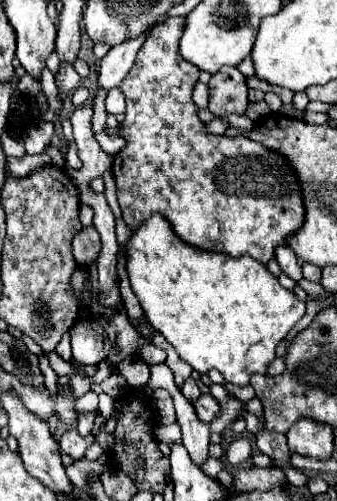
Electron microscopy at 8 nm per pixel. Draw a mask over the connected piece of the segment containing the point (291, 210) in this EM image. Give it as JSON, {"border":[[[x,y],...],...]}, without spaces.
{"border":[[[179,16],[177,18],[167,18],[163,24],[157,24],[147,34],[141,50],[137,52],[137,60],[135,60],[133,68],[129,70],[129,76],[125,76],[125,80],[121,82],[121,90],[123,90],[125,98],[127,98],[125,120],[121,124],[121,136],[125,140],[125,148],[113,160],[113,176],[115,176],[115,182],[117,182],[117,200],[119,200],[119,206],[121,206],[121,212],[123,212],[123,220],[127,222],[127,226],[131,230],[135,230],[151,214],[159,212],[159,214],[167,216],[167,220],[171,222],[171,226],[179,234],[179,238],[189,242],[191,246],[197,246],[197,248],[203,248],[203,250],[213,250],[213,252],[223,252],[225,250],[225,246],[221,244],[221,238],[223,238],[229,244],[229,256],[231,258],[239,258],[239,256],[249,254],[255,260],[259,260],[261,264],[267,264],[267,262],[275,260],[275,248],[283,246],[287,242],[287,238],[293,236],[303,226],[303,222],[305,222],[305,204],[303,204],[301,184],[299,184],[299,180],[295,176],[293,166],[281,154],[277,154],[275,150],[269,150],[263,144],[253,142],[253,140],[249,140],[245,136],[235,136],[235,138],[215,136],[215,134],[205,130],[205,124],[197,116],[197,106],[191,100],[193,86],[199,80],[199,70],[193,68],[193,64],[189,64],[187,60],[181,60],[181,54],[177,52],[177,40],[181,38],[181,28],[185,28],[185,18],[179,18]]]}

